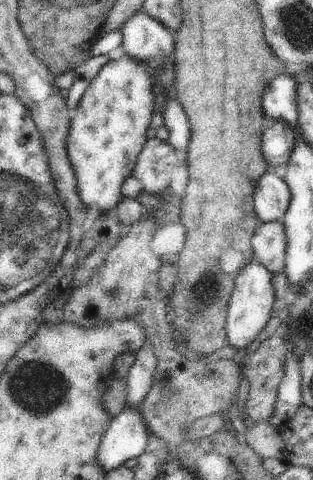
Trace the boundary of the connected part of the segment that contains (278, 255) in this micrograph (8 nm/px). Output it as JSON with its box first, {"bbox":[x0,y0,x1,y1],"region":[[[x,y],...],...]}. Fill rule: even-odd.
{"bbox":[251,219,287,274],"region":[[[282,219],[261,223],[251,238],[256,259],[272,274],[283,270],[286,264],[287,234]]]}

